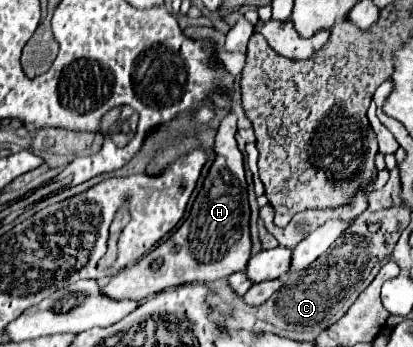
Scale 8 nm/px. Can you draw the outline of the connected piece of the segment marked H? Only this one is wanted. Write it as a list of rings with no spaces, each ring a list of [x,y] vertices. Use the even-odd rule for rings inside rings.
[[[216,90],[212,94],[212,104],[226,110],[226,116],[220,122],[216,134],[216,162],[210,168],[210,174],[200,190],[188,220],[154,252],[146,254],[134,266],[120,270],[104,288],[104,296],[112,300],[142,300],[150,294],[158,294],[170,286],[180,286],[188,282],[214,282],[226,278],[234,272],[246,270],[246,264],[252,254],[250,240],[250,206],[246,194],[244,178],[244,158],[236,144],[236,114],[232,112],[230,94]]]

